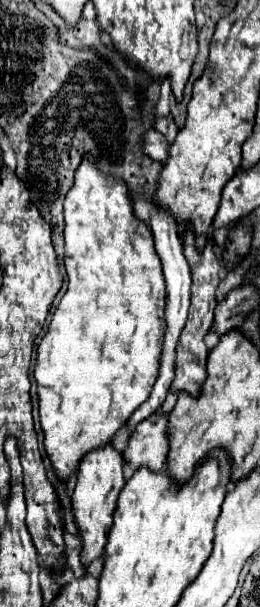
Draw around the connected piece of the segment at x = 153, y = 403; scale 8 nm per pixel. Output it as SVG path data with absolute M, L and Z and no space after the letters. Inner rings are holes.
M153 206L153 216L151 216L151 232L153 232L153 238L155 238L155 250L163 262L163 274L165 274L165 282L167 282L167 308L165 308L165 324L167 324L167 330L165 330L165 338L163 338L163 356L161 356L161 364L159 364L159 376L153 384L153 390L151 390L151 396L145 404L141 404L135 414L129 418L127 422L127 428L133 430L139 422L143 422L145 418L149 418L151 414L155 414L159 410L159 406L163 404L165 396L167 396L167 390L171 386L171 380L175 376L175 370L173 370L173 362L175 362L175 344L179 340L179 332L183 330L183 324L187 320L187 310L189 310L189 296L191 296L191 272L189 272L189 264L183 256L183 244L179 240L179 234L177 234L177 226L175 226L175 220L171 220L171 216L167 216L167 212L159 212L159 208Z

